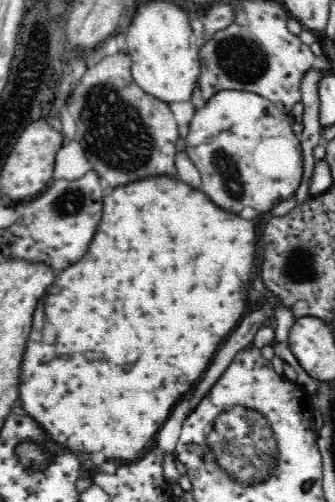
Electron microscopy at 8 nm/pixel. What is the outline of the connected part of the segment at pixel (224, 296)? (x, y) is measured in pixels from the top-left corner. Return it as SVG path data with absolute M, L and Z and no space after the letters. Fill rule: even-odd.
M160 175L144 183L136 183L128 187L126 191L122 187L116 187L110 195L104 197L104 213L102 221L96 229L96 237L92 239L92 245L86 253L86 257L72 265L68 271L62 271L54 283L48 287L48 293L44 295L44 315L40 315L40 309L34 313L32 333L28 339L28 347L22 361L22 375L20 375L20 399L22 407L48 431L50 437L62 445L68 445L68 449L76 453L96 453L102 451L106 457L121 460L122 462L136 459L138 455L146 453L144 449L150 447L154 441L158 429L166 423L170 417L174 405L178 399L190 391L198 379L194 379L200 371L206 369L208 359L214 357L216 349L220 347L220 341L226 339L228 333L237 327L242 319L248 288L250 286L250 273L254 267L254 253L256 253L256 225L254 221L246 221L242 217L236 217L234 213L228 213L220 207L216 207L200 189L188 187L184 181ZM156 235L158 235L158 261L146 261L150 255L156 255Z

